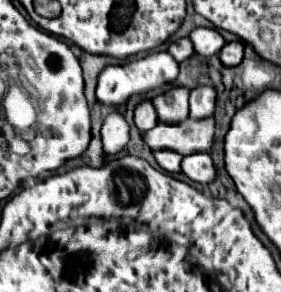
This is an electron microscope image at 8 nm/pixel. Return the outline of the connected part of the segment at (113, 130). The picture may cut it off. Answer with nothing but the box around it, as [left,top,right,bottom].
[101,113,129,155]

